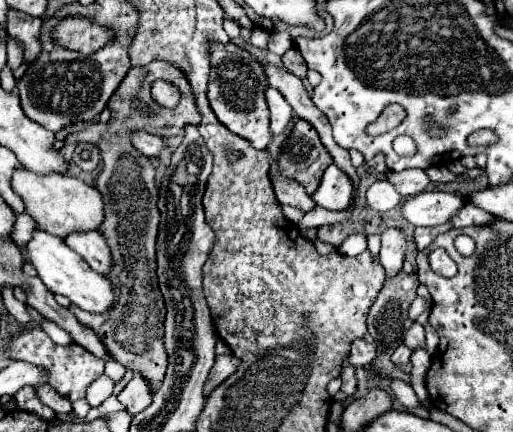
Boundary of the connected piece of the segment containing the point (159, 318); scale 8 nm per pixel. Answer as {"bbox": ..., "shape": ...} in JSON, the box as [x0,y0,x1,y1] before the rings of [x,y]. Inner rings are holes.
{"bbox":[63,62,201,394],"shape":[[[151,62],[149,66],[131,68],[115,94],[109,100],[111,118],[107,124],[89,124],[81,132],[69,134],[63,144],[71,142],[71,136],[87,142],[95,142],[103,154],[101,172],[95,178],[95,188],[103,196],[105,204],[105,220],[99,226],[99,232],[107,240],[107,246],[111,248],[111,274],[105,274],[105,278],[113,284],[115,290],[115,306],[107,310],[109,314],[87,314],[75,306],[69,306],[69,310],[75,314],[75,318],[93,330],[103,346],[107,348],[109,356],[123,364],[131,372],[143,374],[147,382],[151,382],[151,392],[155,394],[159,382],[163,382],[163,370],[167,370],[167,354],[163,346],[163,324],[165,324],[165,302],[159,292],[157,284],[157,262],[155,262],[155,246],[157,246],[157,230],[159,230],[159,210],[157,200],[159,192],[155,186],[155,170],[129,170],[133,174],[121,174],[121,160],[131,164],[131,168],[137,168],[137,158],[131,158],[131,132],[145,130],[149,134],[159,134],[161,130],[175,130],[175,134],[183,134],[183,128],[187,124],[199,124],[201,116],[193,102],[191,86],[185,78],[185,74],[167,64],[167,62]],[[157,78],[165,78],[173,82],[181,90],[181,102],[175,110],[167,110],[154,102],[151,98],[151,82]],[[139,94],[139,102],[147,102],[155,114],[139,114],[131,106],[131,98]]]}

